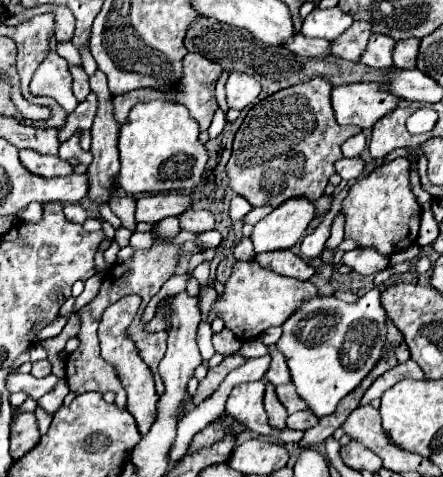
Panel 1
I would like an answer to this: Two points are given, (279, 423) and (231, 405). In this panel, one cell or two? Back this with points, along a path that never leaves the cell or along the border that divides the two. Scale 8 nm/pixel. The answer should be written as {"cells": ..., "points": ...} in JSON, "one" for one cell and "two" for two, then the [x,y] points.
{"cells":"two","points":[[267,381],[263,403],[265,411],[267,412],[268,424],[270,424],[270,426],[272,428],[275,428],[277,431],[286,431],[289,429]]}

